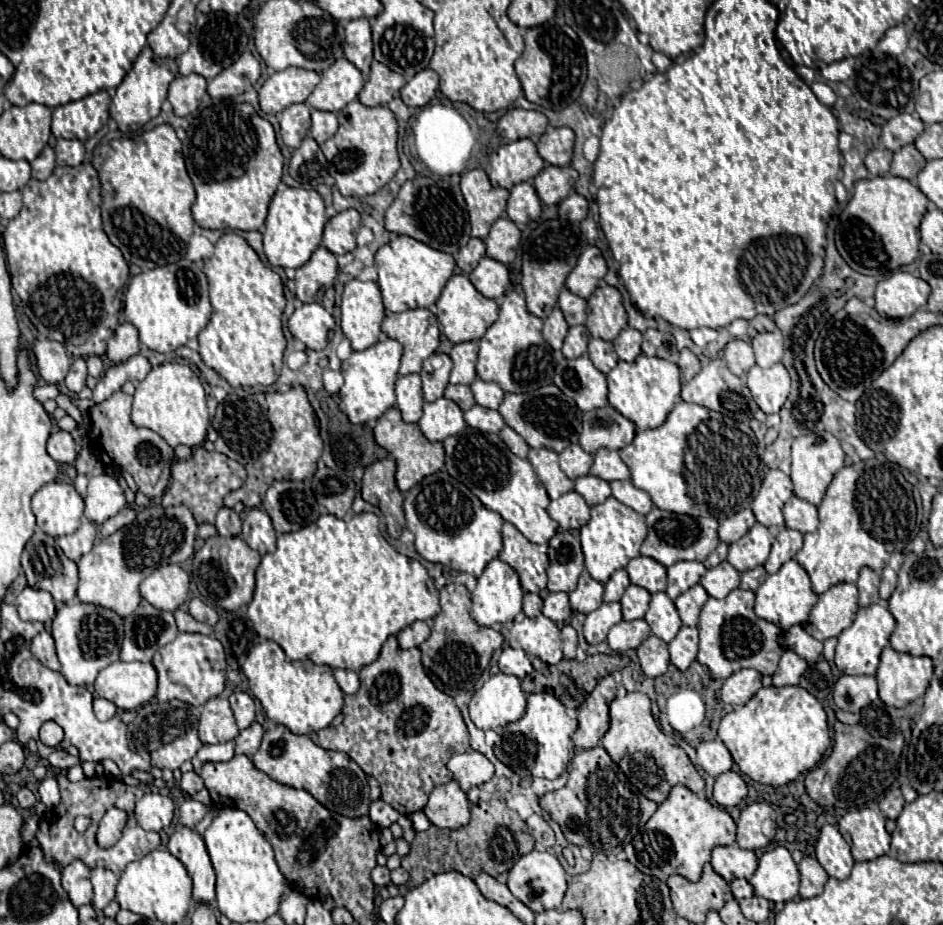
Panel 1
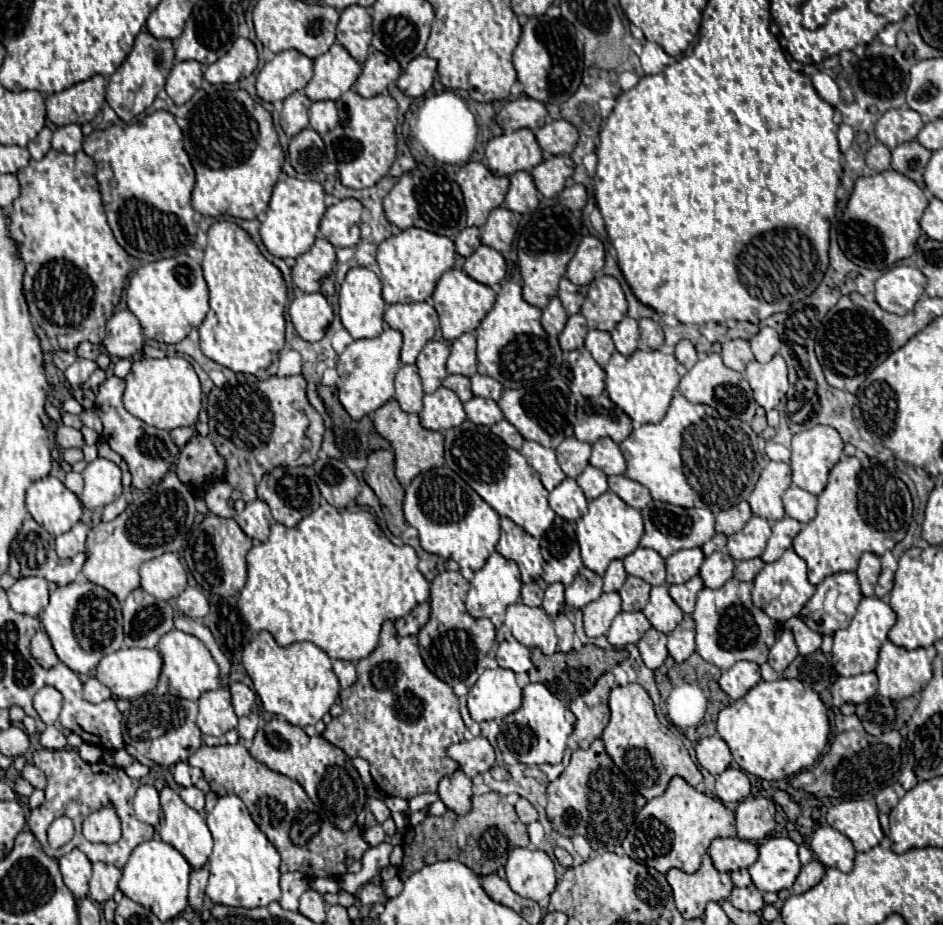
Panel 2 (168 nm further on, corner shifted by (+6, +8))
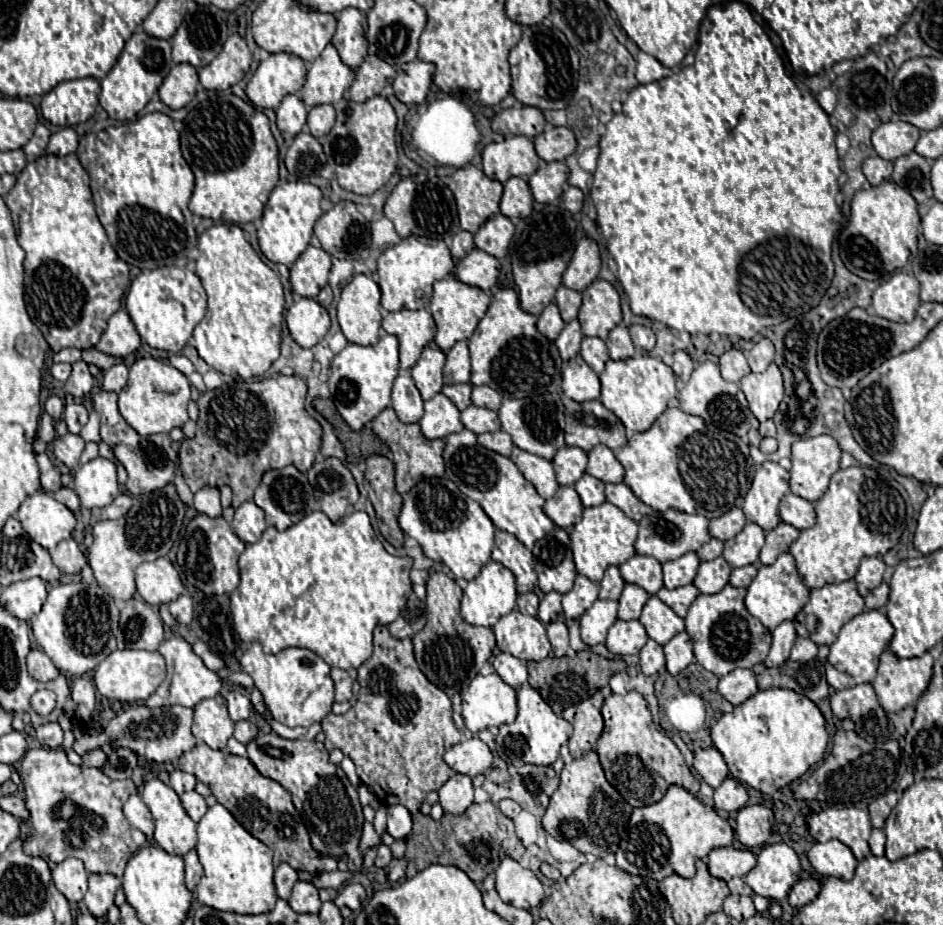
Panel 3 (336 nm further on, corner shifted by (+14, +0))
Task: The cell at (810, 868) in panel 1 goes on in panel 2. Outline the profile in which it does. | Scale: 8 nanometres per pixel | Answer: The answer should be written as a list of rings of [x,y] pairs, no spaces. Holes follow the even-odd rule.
[[[811,859],[807,865],[801,867],[801,873],[797,875],[797,881],[793,883],[793,893],[805,893],[807,889],[811,889],[813,885],[821,881],[823,873],[825,873],[825,867],[817,859]]]

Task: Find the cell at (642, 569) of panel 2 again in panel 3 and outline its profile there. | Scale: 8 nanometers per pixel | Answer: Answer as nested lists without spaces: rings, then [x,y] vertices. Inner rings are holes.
[[[635,555],[623,565],[619,565],[621,577],[627,583],[635,583],[643,587],[649,595],[655,595],[663,587],[663,577],[661,577],[661,563],[653,557],[647,555]]]

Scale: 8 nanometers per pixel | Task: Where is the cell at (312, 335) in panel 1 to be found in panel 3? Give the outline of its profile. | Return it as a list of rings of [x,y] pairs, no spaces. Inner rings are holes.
[[[311,297],[297,299],[285,315],[291,337],[301,347],[313,347],[329,331],[329,313]]]

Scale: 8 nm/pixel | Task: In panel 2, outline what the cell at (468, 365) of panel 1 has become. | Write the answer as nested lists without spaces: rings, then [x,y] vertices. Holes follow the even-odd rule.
[[[465,333],[451,343],[451,355],[447,359],[447,373],[459,373],[465,377],[471,377],[477,373],[473,333]]]

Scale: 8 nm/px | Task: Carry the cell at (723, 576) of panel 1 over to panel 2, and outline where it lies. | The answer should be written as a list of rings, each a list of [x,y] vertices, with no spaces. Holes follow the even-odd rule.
[[[717,551],[709,557],[705,557],[699,575],[701,575],[705,587],[719,589],[725,581],[729,581],[733,577],[733,569],[735,569],[735,563],[729,557],[729,553],[727,551]]]

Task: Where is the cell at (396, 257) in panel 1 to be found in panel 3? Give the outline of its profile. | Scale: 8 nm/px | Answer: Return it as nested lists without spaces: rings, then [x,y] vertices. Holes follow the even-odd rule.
[[[415,235],[403,239],[399,245],[385,249],[377,261],[381,305],[387,311],[401,309],[425,309],[433,295],[433,283],[445,279],[453,271],[455,263],[449,247],[441,239],[419,239]],[[423,295],[423,297],[419,297]]]

